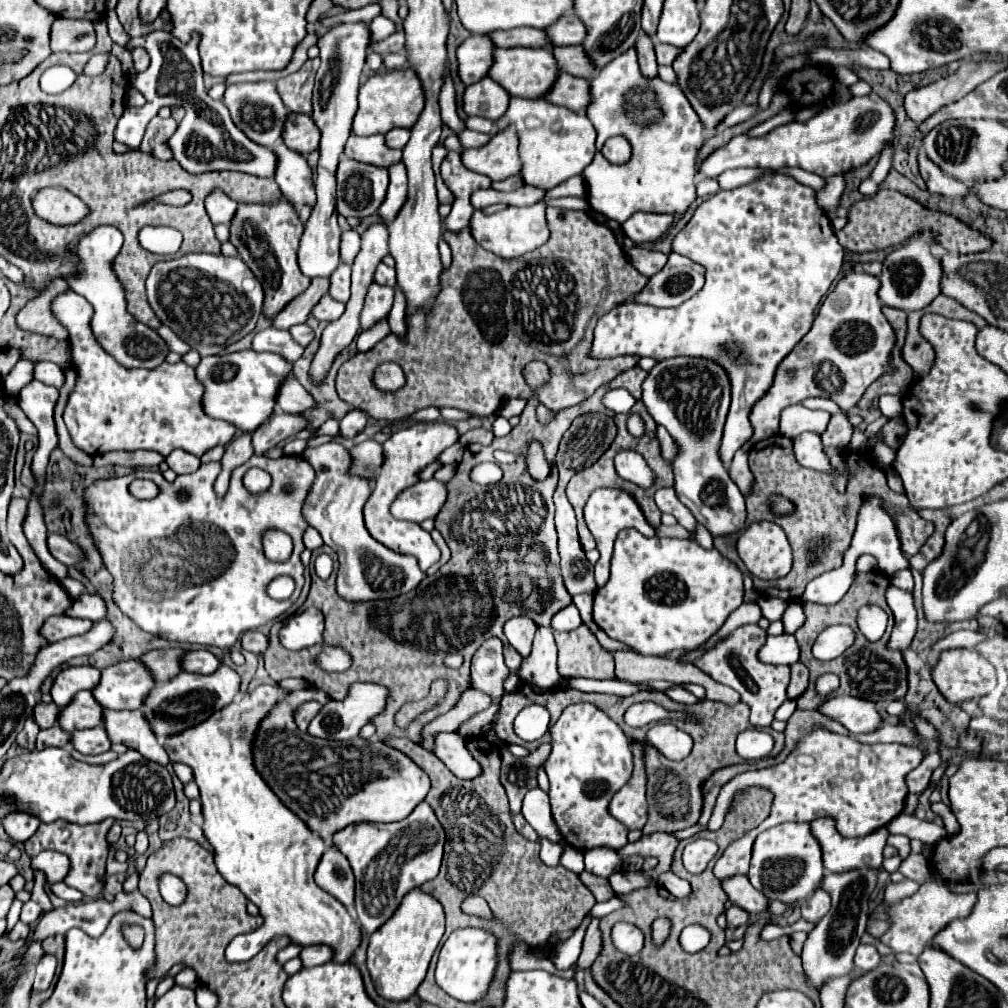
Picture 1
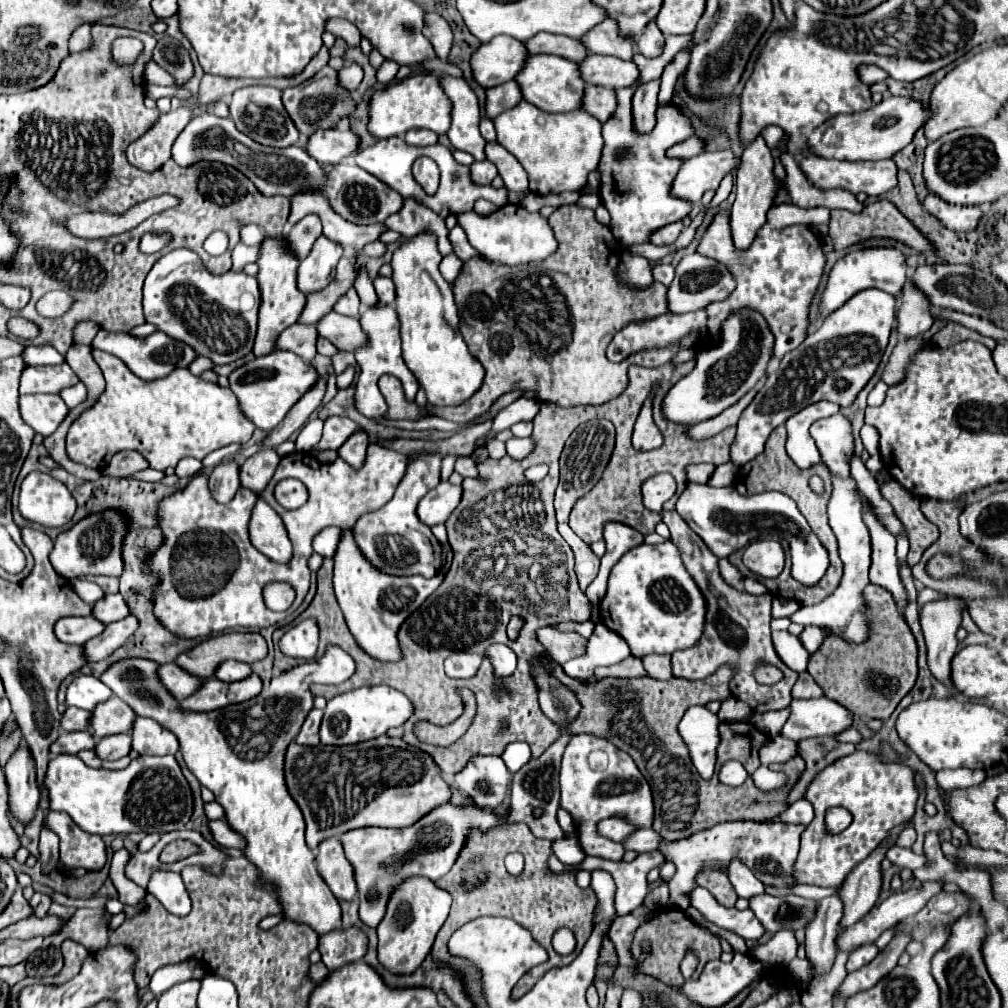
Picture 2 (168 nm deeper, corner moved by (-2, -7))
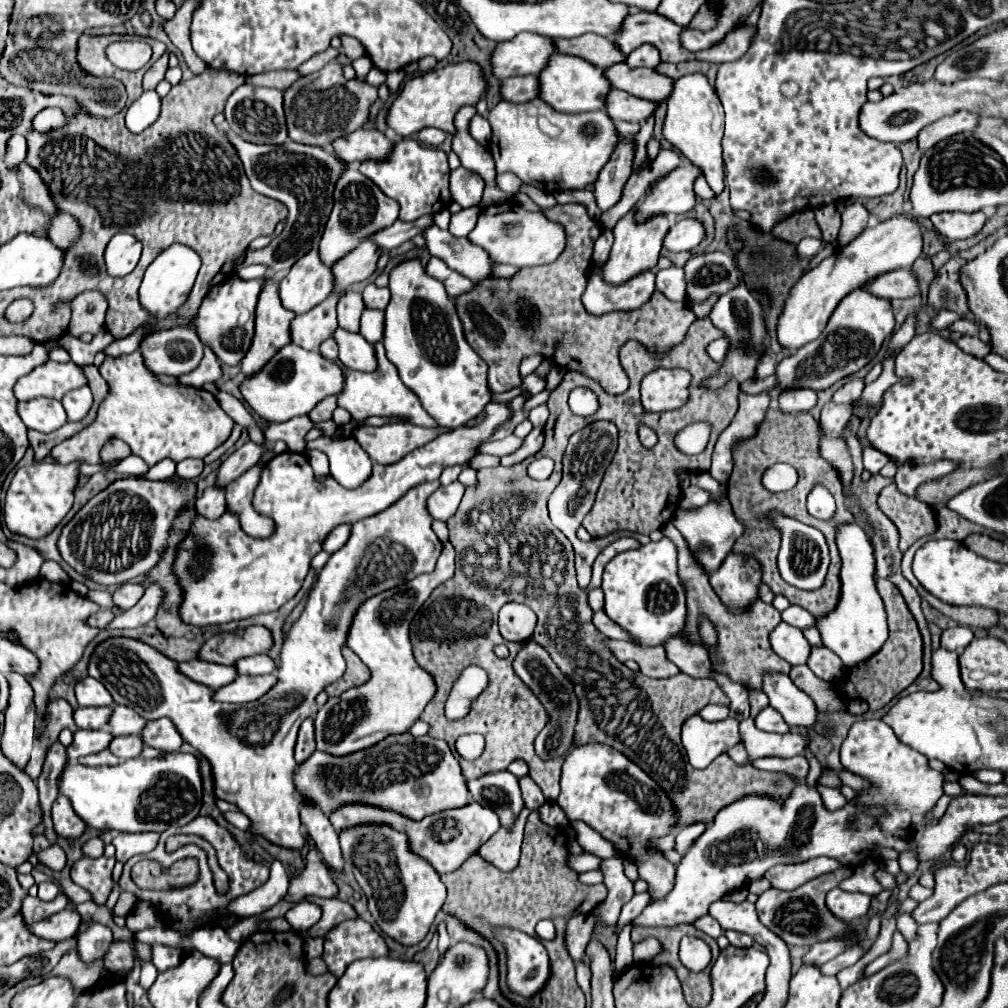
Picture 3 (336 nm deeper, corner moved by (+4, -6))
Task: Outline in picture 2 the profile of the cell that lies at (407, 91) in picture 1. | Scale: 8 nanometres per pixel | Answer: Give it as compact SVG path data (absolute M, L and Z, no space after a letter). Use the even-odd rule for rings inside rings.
M418 72L404 78L398 84L390 84L388 88L374 92L370 100L368 130L376 138L404 136L408 130L414 128L428 128L434 130L436 134L446 134L450 128L450 112L452 112L452 102L440 86L440 76L432 72Z

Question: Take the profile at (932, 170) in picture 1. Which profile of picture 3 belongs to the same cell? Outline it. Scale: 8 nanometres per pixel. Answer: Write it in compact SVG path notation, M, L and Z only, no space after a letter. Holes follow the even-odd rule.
M982 211L976 213L936 213L930 217L936 231L948 239L968 239L974 237L986 221Z

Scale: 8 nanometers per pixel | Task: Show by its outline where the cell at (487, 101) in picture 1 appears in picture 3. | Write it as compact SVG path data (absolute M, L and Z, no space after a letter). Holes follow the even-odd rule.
M508 77L500 83L500 97L510 103L526 103L538 97L538 77Z

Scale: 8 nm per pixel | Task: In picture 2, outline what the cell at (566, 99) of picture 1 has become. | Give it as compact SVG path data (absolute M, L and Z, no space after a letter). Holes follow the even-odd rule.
M588 86L584 96L584 110L588 110L592 116L598 116L600 122L608 122L618 108L616 92L612 88L604 86Z

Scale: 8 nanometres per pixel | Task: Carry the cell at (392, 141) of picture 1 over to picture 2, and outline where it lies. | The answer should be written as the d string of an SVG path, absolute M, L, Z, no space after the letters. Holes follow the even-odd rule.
M410 130L410 132L406 132L404 140L414 146L430 146L430 144L438 142L438 134L430 132L430 130Z

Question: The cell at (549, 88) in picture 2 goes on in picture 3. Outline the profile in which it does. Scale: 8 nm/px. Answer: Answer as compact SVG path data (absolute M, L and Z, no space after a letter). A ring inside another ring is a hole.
M560 53L548 59L548 67L540 71L538 83L540 83L540 99L544 99L544 103L552 105L552 109L560 113L584 113L604 109L604 95L610 89L610 83L604 79L602 69L590 65L580 57Z

